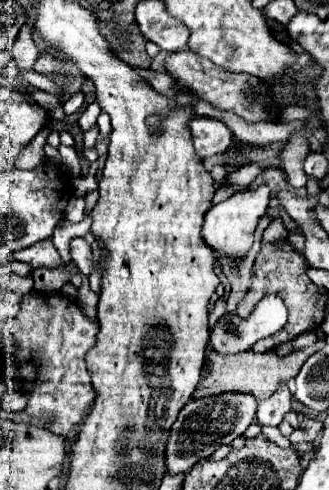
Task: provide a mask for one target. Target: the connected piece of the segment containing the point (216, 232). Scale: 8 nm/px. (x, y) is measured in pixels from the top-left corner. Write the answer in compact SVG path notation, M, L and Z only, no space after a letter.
M260 184L258 188L246 188L246 190L234 192L228 200L214 204L204 216L202 236L206 244L230 258L242 258L252 248L254 230L258 226L258 220L268 210L268 202L270 202L270 188L266 184Z

